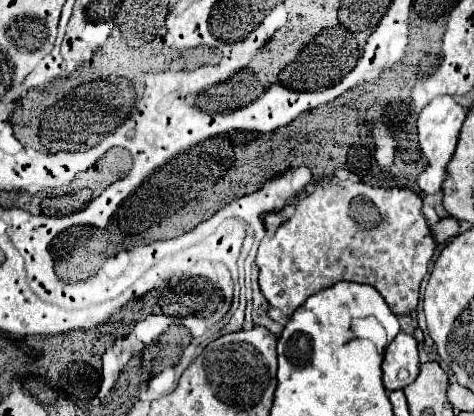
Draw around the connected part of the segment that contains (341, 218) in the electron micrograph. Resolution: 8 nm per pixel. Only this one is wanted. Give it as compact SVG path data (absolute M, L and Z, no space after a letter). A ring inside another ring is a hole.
M329 178L323 184L317 184L311 194L297 202L295 214L277 228L273 238L263 238L257 250L257 266L259 266L259 288L269 306L279 308L285 316L291 316L311 294L329 288L341 280L359 282L373 286L389 304L389 308L399 314L409 314L417 308L419 300L419 284L427 274L427 264L433 256L435 240L429 232L429 226L421 214L421 198L407 188L373 188L363 182ZM355 198L369 200L379 220L365 230L357 226L357 220L351 214L335 214L335 212L351 212L351 202Z

